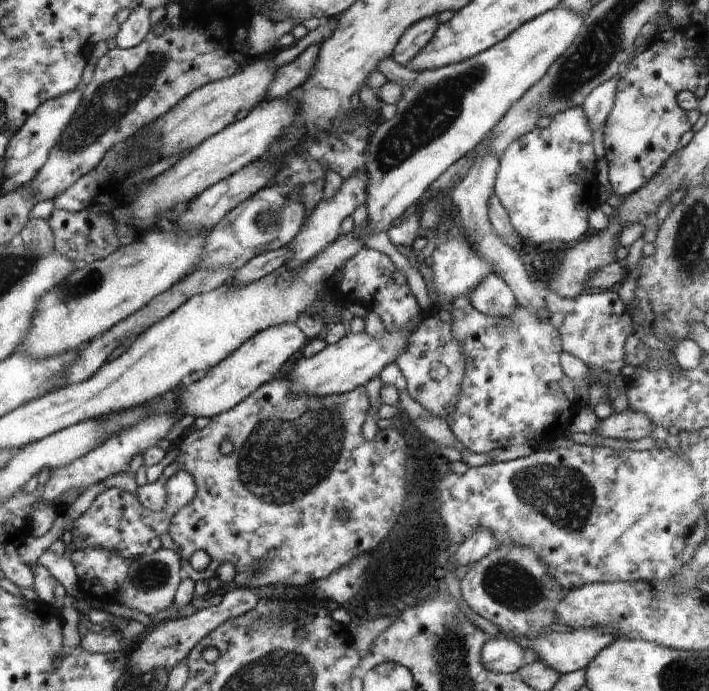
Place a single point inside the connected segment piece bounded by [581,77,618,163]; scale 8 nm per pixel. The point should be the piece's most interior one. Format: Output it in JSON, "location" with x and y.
{"location":[597,106]}

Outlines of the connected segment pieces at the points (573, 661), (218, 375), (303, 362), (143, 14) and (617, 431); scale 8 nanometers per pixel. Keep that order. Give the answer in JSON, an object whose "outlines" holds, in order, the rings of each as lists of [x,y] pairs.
{"outlines":[[[[606,628],[604,629],[574,629],[572,632],[546,632],[535,635],[530,639],[516,639],[525,650],[528,647],[533,648],[539,654],[540,661],[543,661],[547,666],[550,666],[560,675],[572,673],[581,669],[586,669],[590,662],[610,644],[613,644],[614,637]]],[[[295,322],[275,325],[254,334],[232,355],[206,372],[198,382],[188,382],[179,397],[179,415],[192,414],[195,418],[211,418],[235,408],[242,400],[253,394],[262,384],[267,384],[278,374],[280,368],[308,343]]],[[[365,330],[360,333],[348,332],[340,342],[327,345],[313,358],[303,357],[294,364],[292,372],[288,375],[293,382],[293,393],[326,397],[332,394],[345,394],[365,386],[407,350],[411,334],[410,331],[387,331],[380,339],[376,339],[370,337]]],[[[142,6],[132,9],[128,20],[119,26],[118,33],[115,36],[117,48],[132,49],[144,41],[144,38],[152,28],[149,20],[149,12],[150,11]]],[[[628,408],[622,413],[612,413],[600,420],[596,434],[615,439],[638,440],[650,436],[656,426],[641,413]]]]}

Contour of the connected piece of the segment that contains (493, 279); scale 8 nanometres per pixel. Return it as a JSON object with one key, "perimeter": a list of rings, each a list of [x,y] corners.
{"perimeter":[[[495,273],[472,292],[470,304],[478,313],[492,317],[508,317],[518,306],[508,284]]]}

